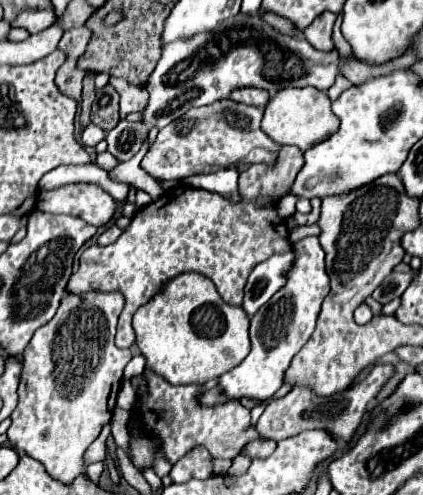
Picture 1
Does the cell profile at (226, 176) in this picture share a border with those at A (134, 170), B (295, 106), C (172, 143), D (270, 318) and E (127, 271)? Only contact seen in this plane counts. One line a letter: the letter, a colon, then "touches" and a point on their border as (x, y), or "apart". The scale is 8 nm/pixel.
A: apart
B: apart
C: touches (209, 171)
D: apart
E: touches (218, 194)

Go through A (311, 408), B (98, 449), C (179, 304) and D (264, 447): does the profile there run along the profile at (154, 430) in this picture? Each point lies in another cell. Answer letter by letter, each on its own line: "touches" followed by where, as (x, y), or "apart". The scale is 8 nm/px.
A: touches (257, 432)
B: apart
C: touches (168, 380)
D: touches (248, 442)

